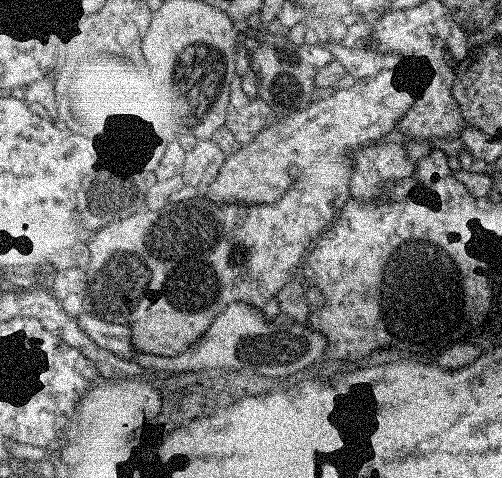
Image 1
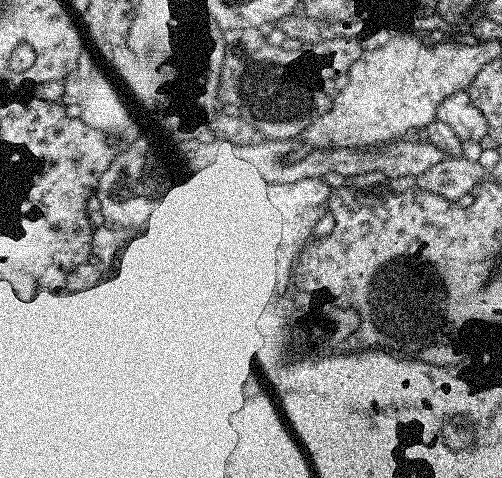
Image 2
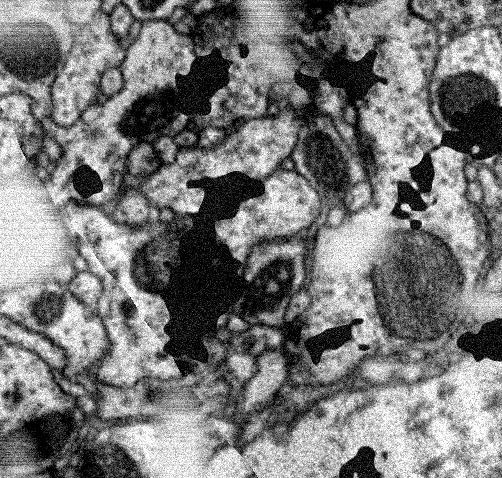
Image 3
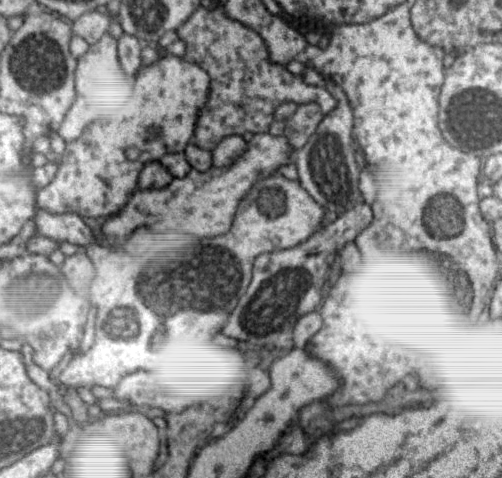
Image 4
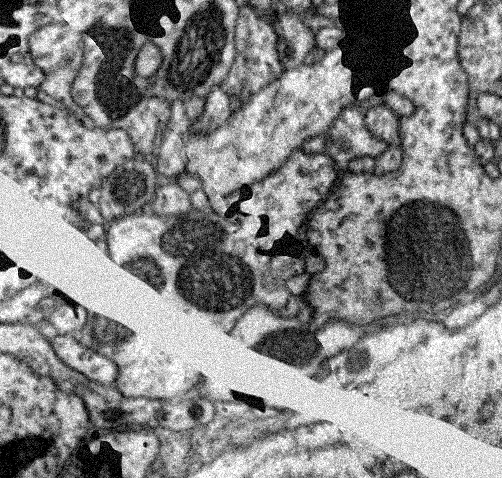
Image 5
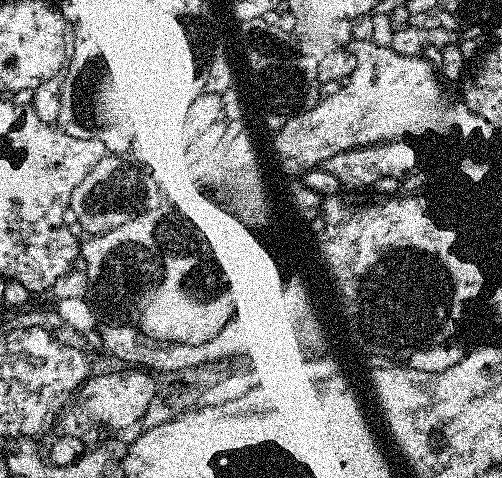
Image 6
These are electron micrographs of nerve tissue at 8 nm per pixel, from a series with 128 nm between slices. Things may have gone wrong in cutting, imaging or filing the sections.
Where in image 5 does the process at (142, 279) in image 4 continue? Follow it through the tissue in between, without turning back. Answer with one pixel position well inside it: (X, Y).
(157, 359)

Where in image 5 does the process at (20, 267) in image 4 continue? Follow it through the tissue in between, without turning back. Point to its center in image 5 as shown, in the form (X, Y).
(96, 368)

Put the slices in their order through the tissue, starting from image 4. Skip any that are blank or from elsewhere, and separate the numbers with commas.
4, 3, 5, 1, 6, 2

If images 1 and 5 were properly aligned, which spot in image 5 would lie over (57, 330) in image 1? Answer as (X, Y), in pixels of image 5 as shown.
(55, 368)

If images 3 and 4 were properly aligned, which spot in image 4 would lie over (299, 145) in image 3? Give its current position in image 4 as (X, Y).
(308, 159)

